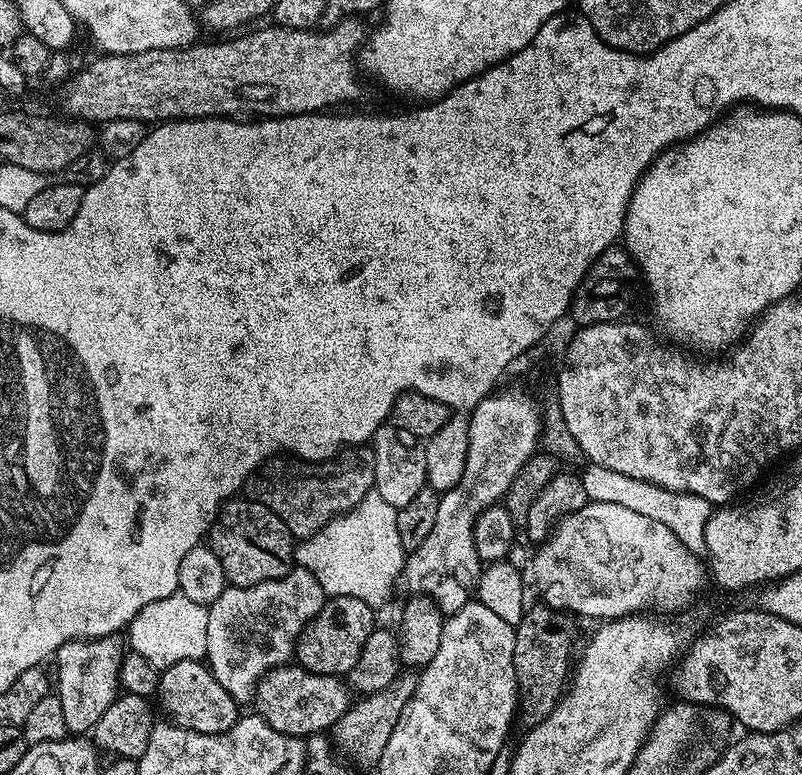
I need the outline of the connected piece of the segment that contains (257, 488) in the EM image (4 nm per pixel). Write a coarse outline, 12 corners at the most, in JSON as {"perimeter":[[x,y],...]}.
{"perimeter":[[371,447],[273,458],[246,496],[307,538],[376,487]]}

